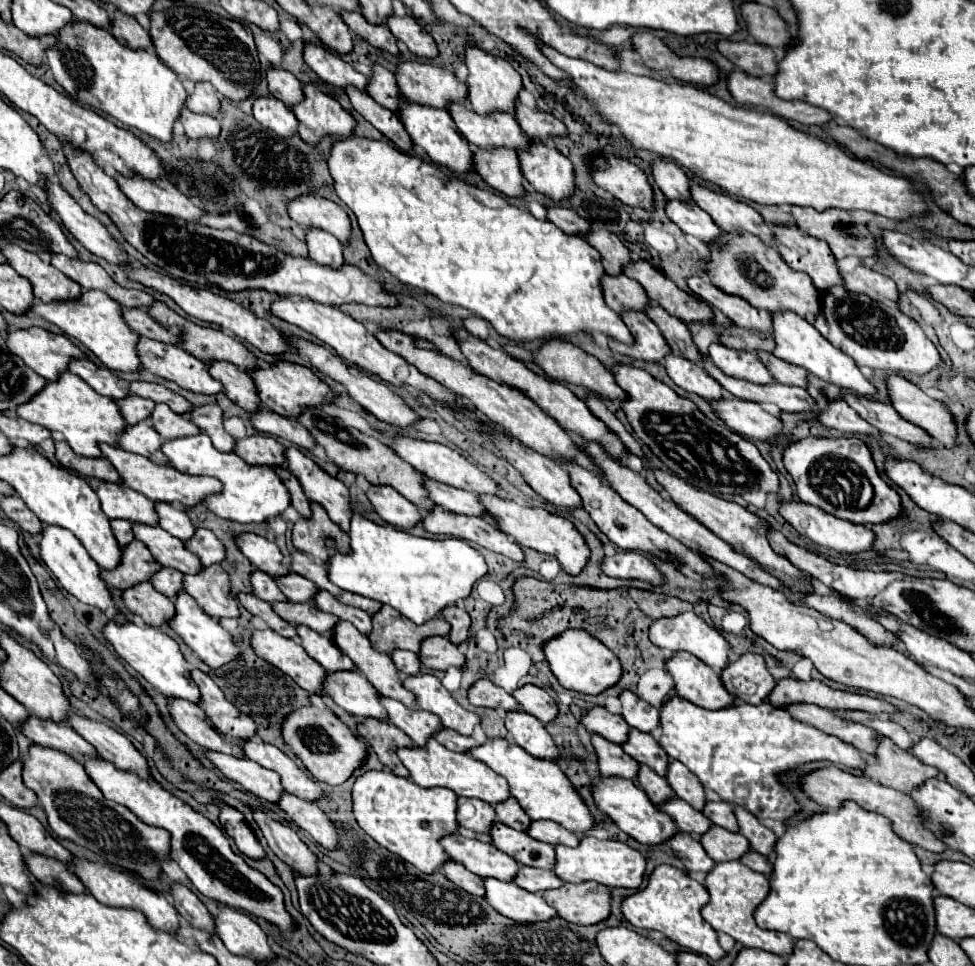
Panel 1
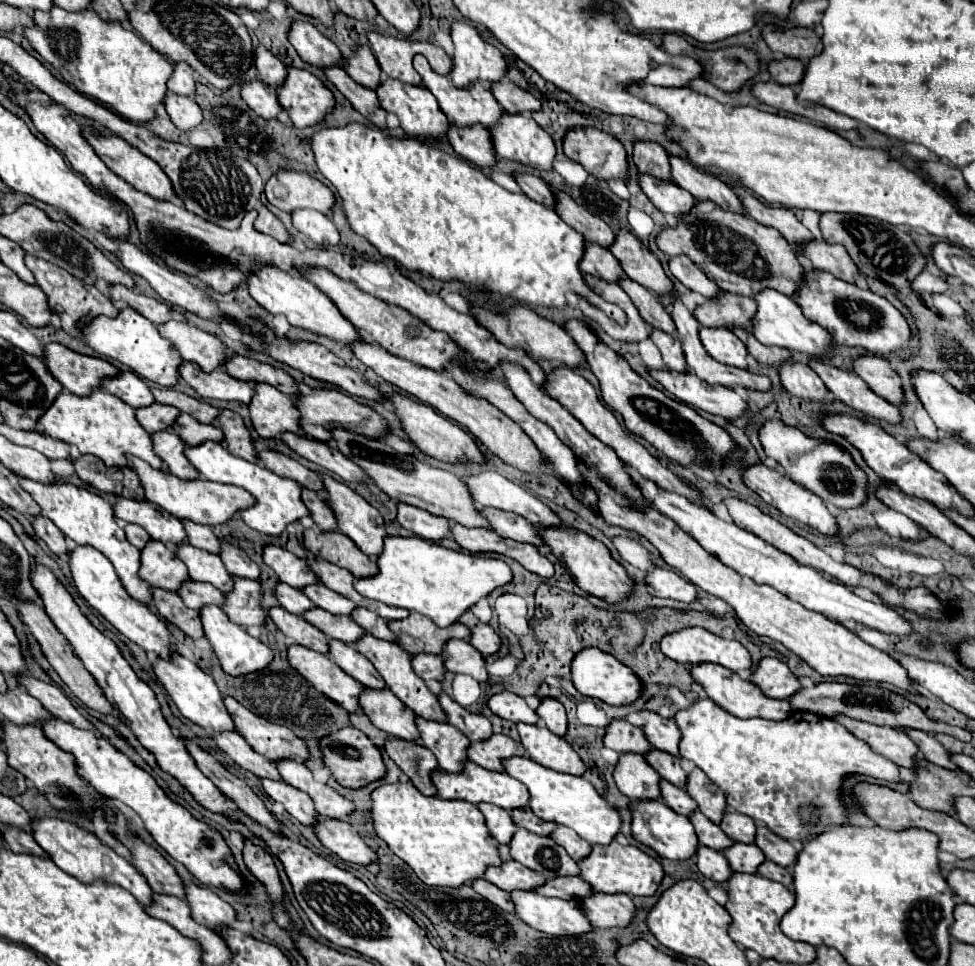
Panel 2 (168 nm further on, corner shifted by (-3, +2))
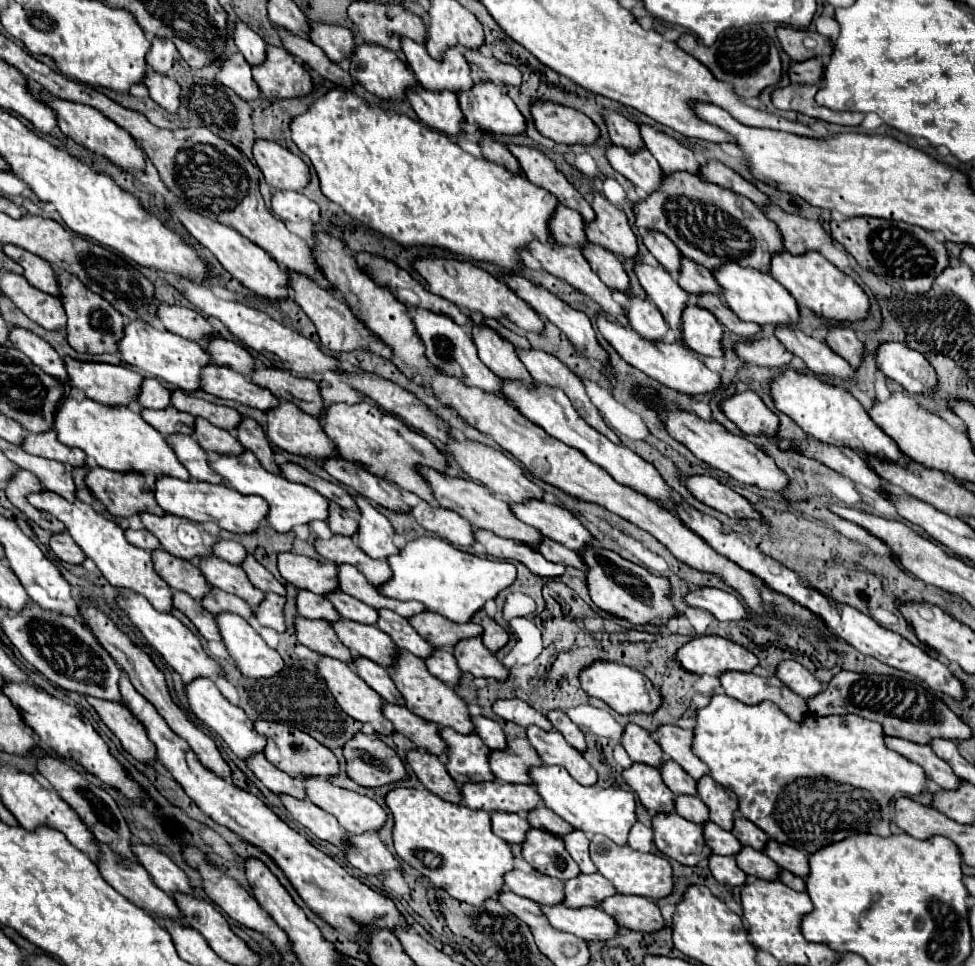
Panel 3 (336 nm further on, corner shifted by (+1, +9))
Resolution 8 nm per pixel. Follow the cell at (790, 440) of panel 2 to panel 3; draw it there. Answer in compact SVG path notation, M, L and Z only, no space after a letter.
M742 391L722 401L722 411L730 421L738 425L744 435L776 437L780 419L770 411L754 391Z

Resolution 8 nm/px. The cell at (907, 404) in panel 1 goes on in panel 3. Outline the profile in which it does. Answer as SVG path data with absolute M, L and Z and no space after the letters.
M834 327L828 331L828 347L832 351L836 351L842 359L846 359L850 365L860 367L866 355L866 347L864 343L854 335L852 329L840 329Z

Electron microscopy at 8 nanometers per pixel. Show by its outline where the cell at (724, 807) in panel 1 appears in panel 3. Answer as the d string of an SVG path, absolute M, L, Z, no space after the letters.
M742 815L734 817L732 833L742 845L750 845L754 849L762 849L768 841L766 833L762 833L762 829L758 829L752 821L746 821L746 817L742 817Z

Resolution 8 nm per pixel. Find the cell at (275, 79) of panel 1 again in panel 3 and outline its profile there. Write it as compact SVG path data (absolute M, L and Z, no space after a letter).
M246 23L236 25L234 43L250 65L260 65L266 61L266 41L258 33L254 33Z

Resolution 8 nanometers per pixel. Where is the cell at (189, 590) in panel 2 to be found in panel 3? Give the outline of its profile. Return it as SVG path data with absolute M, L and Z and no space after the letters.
M214 589L214 593L210 593L210 597L202 597L200 605L210 611L212 615L216 613L222 613L222 611L230 611L230 613L236 613L244 619L250 619L254 613L252 613L252 607L246 605L246 601L242 601L240 597L236 595L230 595L222 589Z

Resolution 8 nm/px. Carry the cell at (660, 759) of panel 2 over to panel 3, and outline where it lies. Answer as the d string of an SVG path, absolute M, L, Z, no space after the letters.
M662 761L660 769L662 781L670 787L672 793L682 793L682 795L694 795L696 793L696 781L676 763L676 761Z

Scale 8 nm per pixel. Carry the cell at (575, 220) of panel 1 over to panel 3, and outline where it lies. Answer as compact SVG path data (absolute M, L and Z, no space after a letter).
M484 137L484 139L480 141L480 147L482 147L482 153L484 153L484 157L486 157L488 161L498 163L498 165L502 165L502 167L506 167L506 169L512 169L516 175L522 175L522 169L520 169L520 165L518 165L516 157L508 151L506 145Z

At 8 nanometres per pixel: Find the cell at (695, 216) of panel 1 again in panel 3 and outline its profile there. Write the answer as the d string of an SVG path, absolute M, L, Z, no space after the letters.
M612 145L606 151L606 157L608 157L610 165L620 175L630 179L642 191L654 193L654 191L658 191L662 187L664 173L662 173L658 161L654 161L654 157L648 153L648 149L642 149L642 151L634 153L634 155L630 155L624 147Z

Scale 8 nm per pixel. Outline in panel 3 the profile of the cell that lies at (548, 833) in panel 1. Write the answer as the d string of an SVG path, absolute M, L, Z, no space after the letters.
M570 831L566 833L566 837L562 837L566 851L572 855L572 859L580 865L582 873L596 873L594 863L590 861L590 853L588 853L588 837L582 831Z

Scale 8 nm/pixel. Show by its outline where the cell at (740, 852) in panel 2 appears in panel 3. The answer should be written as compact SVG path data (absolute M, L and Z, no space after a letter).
M742 847L738 851L736 857L736 863L738 867L746 873L746 875L754 875L758 879L776 879L778 877L778 865L766 855L766 853L758 853L756 849L750 849L750 847Z

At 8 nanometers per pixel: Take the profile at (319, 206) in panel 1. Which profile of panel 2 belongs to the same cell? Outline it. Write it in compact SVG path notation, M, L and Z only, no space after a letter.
M278 168L278 172L266 182L264 194L272 206L284 212L312 208L326 214L334 204L332 192L320 180L316 180L308 172L286 168Z

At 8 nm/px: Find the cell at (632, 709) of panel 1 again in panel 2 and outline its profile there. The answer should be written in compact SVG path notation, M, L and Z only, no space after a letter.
M640 712L640 714L646 720L646 726L642 730L644 730L646 738L650 740L650 744L662 752L668 752L672 756L680 756L678 744L680 744L682 734L680 734L676 722L672 718L666 720L654 712Z

